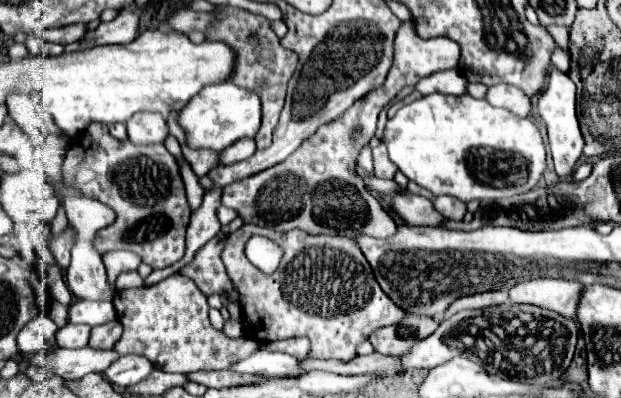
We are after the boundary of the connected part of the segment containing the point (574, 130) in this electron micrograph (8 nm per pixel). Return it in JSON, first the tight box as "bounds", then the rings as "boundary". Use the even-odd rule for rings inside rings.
{"bounds":[538,68,584,178],"boundary":[[[556,68],[550,70],[548,86],[538,100],[538,112],[540,112],[540,116],[542,116],[542,120],[546,122],[546,128],[548,128],[548,140],[550,140],[550,150],[552,150],[556,174],[560,178],[572,176],[574,174],[574,164],[582,156],[584,138],[582,138],[578,118],[576,118],[576,86],[566,74],[562,74]]]}

